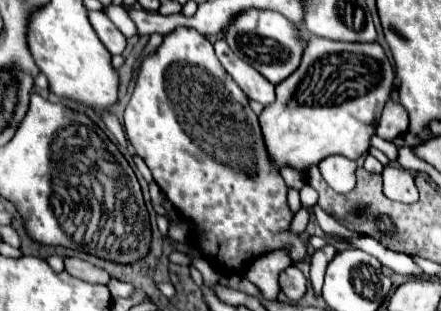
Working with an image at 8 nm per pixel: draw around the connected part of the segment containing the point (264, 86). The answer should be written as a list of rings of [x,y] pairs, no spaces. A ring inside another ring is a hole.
[[[217,39],[213,47],[225,71],[235,79],[235,83],[243,89],[249,99],[259,101],[261,105],[271,105],[275,101],[275,87],[263,75],[259,75],[259,71],[239,59],[235,53],[231,53],[225,39]]]

